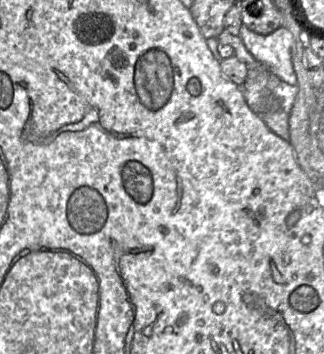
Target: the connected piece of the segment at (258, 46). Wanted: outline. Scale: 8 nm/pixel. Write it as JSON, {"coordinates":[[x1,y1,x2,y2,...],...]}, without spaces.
{"coordinates":[[242,24,240,38,253,57,293,88,297,76,292,63,292,34,280,26,268,35,260,35]]}

